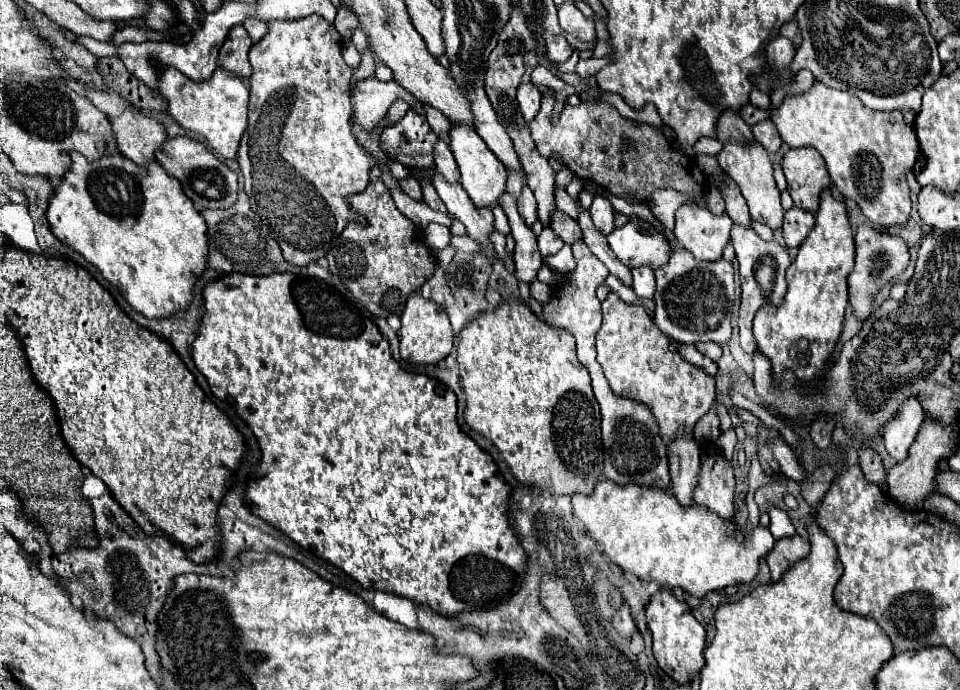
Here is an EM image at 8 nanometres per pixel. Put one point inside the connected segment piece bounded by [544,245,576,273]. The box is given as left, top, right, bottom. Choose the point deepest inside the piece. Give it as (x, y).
(563, 260)

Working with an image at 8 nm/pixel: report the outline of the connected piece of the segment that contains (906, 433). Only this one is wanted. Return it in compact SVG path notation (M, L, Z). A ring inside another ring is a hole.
M908 397L902 403L902 409L894 415L892 421L886 423L884 429L884 445L886 451L892 453L896 461L904 461L908 455L908 447L916 439L916 433L924 421L924 409L916 397Z

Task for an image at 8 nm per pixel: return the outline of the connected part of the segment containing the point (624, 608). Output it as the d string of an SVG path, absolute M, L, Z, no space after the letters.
M622 601L622 605L618 607L618 611L614 613L612 623L614 623L614 629L616 629L622 637L632 637L632 633L634 633L634 629L636 629L636 623L634 623L634 619L632 619L632 615L630 615L630 607L628 607L626 601Z

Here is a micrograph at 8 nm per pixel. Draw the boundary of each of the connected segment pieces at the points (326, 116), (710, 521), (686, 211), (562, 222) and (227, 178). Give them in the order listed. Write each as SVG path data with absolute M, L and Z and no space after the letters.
M310 15L306 19L296 19L296 21L268 21L268 33L262 37L260 43L252 45L250 53L250 65L252 65L252 75L250 75L250 109L248 109L248 129L240 141L240 149L238 149L238 161L240 161L240 169L244 173L246 179L246 195L250 197L250 205L252 211L270 227L272 237L278 241L278 245L282 247L284 259L292 265L308 265L312 261L316 261L318 257L326 255L326 251L330 249L330 245L338 239L338 235L342 233L344 225L350 219L362 221L360 215L352 213L346 197L354 195L354 193L362 193L366 189L366 185L370 183L370 169L378 163L378 159L374 159L354 137L352 133L352 123L350 123L350 115L352 115L352 105L350 105L350 77L352 77L352 69L346 65L344 57L342 57L342 37L340 33L326 21L322 21L322 17L318 15Z
M598 481L594 487L594 493L590 495L572 495L572 507L574 517L584 523L588 535L596 539L596 543L602 547L602 551L610 557L614 565L618 565L622 571L636 575L638 579L656 581L664 589L682 587L694 597L704 597L708 591L724 589L728 585L738 583L750 583L758 573L760 559L774 547L772 533L758 525L752 529L744 541L738 541L738 523L736 519L722 519L708 509L702 509L702 505L678 505L678 499L658 487L642 487L642 485L626 485L620 487L614 481Z
M686 203L676 211L674 235L696 259L716 261L730 241L732 221L724 215L712 215L706 207Z
M554 211L554 217L550 219L550 227L560 235L560 239L568 245L572 245L576 239L582 237L580 225L578 221L574 221L572 217L566 217L566 213L562 211Z
M190 137L166 139L162 149L156 151L158 163L166 169L170 177L176 177L184 193L192 199L196 209L228 209L238 201L238 177L230 171L212 151L208 151L200 141Z

